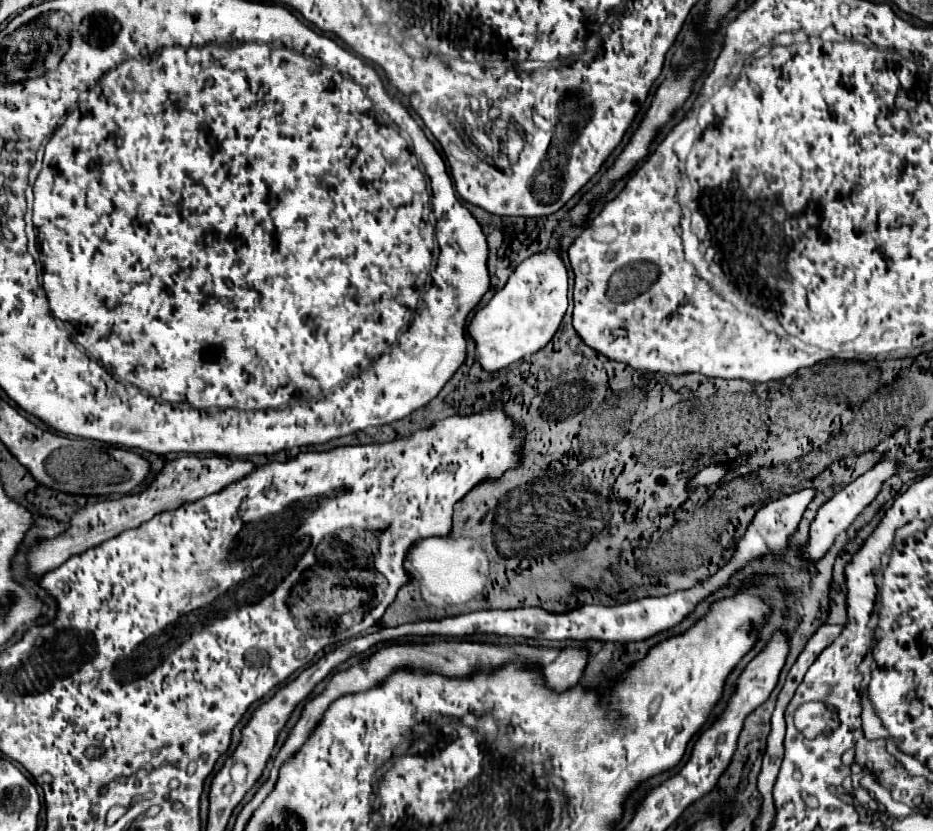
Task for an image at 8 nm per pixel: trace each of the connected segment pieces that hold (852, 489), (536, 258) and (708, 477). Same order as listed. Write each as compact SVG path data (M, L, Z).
M893 461L877 463L871 471L867 471L865 475L861 475L861 477L855 479L853 483L849 483L849 485L847 485L845 489L841 489L839 493L835 493L835 495L819 509L815 521L811 523L809 543L807 543L807 547L805 547L807 559L815 561L815 559L819 559L819 557L825 555L825 551L833 545L835 537L837 537L839 533L843 533L843 531L855 521L855 517L877 497L877 493L879 493L881 487L885 485L885 481L887 481L891 475L895 475L895 467L897 467L897 463L893 463Z
M555 247L537 253L517 265L507 285L493 295L487 307L477 311L469 333L477 345L477 361L485 371L497 371L527 355L537 353L555 335L567 311L567 269Z
M727 465L705 467L703 471L699 471L697 477L693 477L691 487L705 487L705 485L711 485L711 483L715 483L715 481L721 481L725 473L727 473Z

